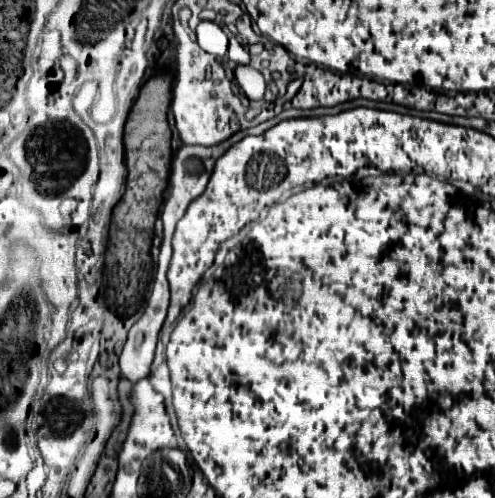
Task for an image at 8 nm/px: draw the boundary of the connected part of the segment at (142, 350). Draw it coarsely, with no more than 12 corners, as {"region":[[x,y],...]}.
{"region":[[162,218],[160,248],[146,312],[120,354],[122,376],[148,376],[168,310],[167,270],[176,220]]}

